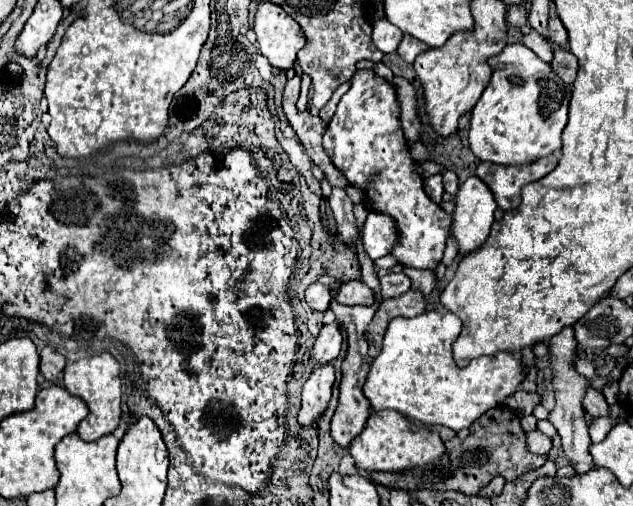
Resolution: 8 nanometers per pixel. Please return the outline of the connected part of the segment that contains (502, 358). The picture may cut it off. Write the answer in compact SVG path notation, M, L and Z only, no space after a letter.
M447 310L423 312L415 318L393 318L383 340L381 354L373 360L363 394L373 412L391 408L403 416L451 430L469 428L483 412L503 404L523 382L523 364L515 354L499 352L471 360L469 366L457 368L451 352L453 340L461 332L461 322Z

